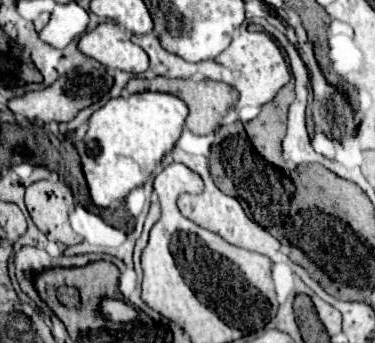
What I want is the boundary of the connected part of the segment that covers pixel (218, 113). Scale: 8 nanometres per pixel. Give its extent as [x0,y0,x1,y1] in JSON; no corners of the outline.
[126,78,236,136]

